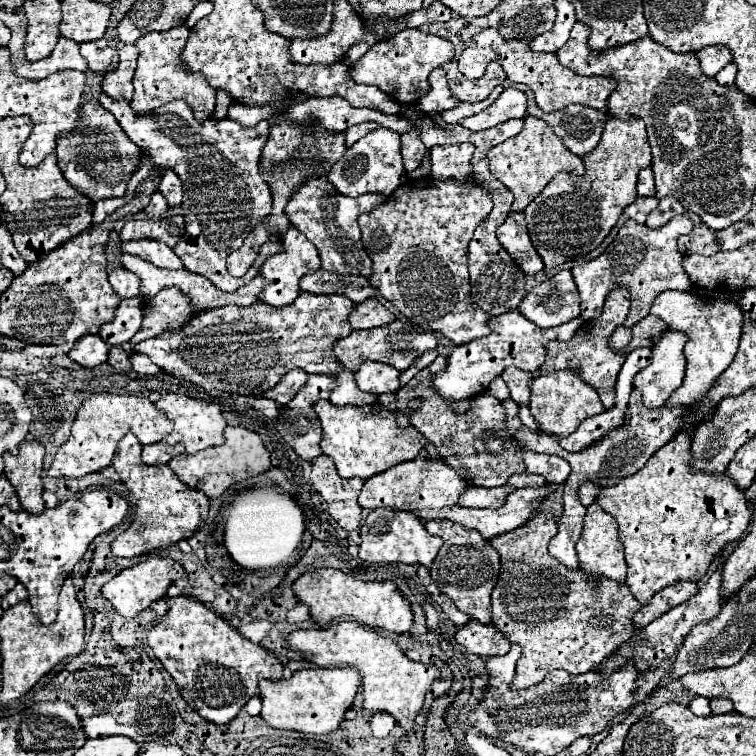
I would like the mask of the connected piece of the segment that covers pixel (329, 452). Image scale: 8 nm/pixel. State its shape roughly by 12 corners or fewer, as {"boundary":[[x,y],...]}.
{"boundary":[[314,404],[342,478],[372,478],[422,448],[384,406]]}

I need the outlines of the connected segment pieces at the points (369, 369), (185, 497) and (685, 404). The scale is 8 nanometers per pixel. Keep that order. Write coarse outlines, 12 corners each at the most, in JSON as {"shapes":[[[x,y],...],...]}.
{"shapes":[[[362,362],[354,380],[372,394],[396,392],[400,372],[394,366]],[[134,434],[112,462],[136,498],[122,558],[190,538],[208,512],[204,492],[166,464],[146,466]],[[672,292],[650,314],[688,334],[664,406],[694,410],[738,350],[736,302]]]}

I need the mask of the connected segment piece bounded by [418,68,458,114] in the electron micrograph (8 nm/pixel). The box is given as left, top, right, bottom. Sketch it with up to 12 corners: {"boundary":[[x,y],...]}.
{"boundary":[[436,68],[428,76],[430,90],[418,102],[422,112],[456,106],[446,74]]}

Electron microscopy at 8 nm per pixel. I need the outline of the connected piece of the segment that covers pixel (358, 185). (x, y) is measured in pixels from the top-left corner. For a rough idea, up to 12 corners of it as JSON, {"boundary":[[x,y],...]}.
{"boundary":[[378,126],[332,166],[340,194],[390,196],[400,134]]}

